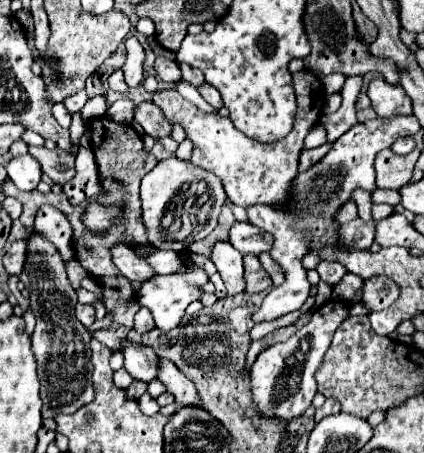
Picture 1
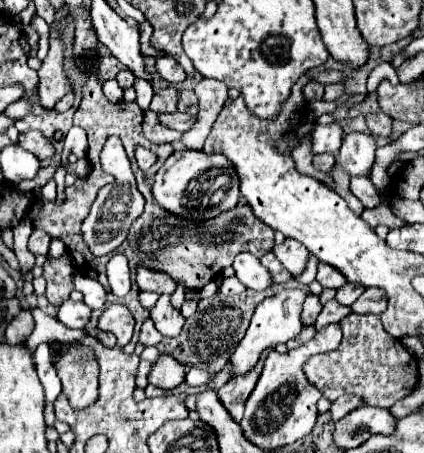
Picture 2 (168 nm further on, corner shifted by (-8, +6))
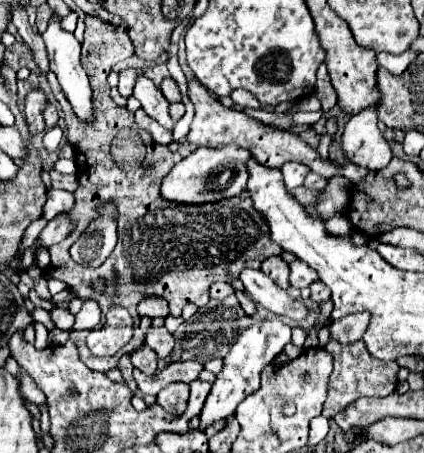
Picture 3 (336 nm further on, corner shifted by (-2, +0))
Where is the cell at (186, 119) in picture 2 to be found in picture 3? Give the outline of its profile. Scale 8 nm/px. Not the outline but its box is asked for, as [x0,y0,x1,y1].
[186,79,368,183]

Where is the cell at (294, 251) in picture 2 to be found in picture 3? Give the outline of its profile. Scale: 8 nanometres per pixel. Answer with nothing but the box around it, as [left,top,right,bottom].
[290,261,320,289]

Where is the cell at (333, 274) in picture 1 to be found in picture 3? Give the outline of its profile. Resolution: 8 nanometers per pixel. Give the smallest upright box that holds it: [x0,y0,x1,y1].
[310,281,330,303]

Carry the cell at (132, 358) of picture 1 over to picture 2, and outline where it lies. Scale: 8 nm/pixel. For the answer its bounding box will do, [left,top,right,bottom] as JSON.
[148,353,186,389]

